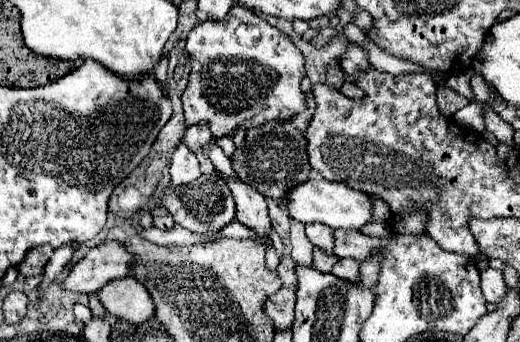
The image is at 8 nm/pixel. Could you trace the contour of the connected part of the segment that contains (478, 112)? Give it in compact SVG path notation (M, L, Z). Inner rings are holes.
M469 103L463 109L459 109L453 115L453 119L463 127L469 127L473 131L483 133L485 131L485 127L483 127L483 109L485 107L489 107L489 103Z

